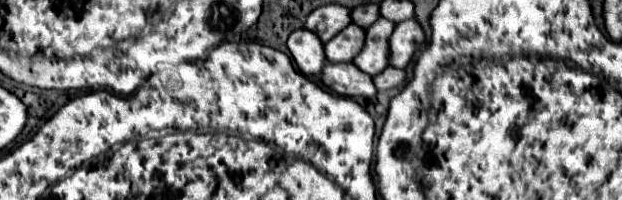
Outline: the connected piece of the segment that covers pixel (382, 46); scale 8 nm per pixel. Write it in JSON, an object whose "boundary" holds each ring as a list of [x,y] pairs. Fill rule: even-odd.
{"boundary":[[[378,19],[366,27],[366,39],[362,51],[354,57],[354,65],[368,75],[378,75],[388,67],[388,37],[394,31],[394,23],[388,19]]]}

